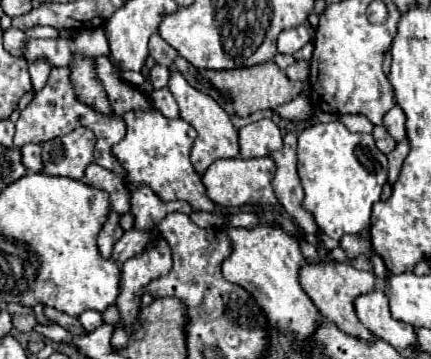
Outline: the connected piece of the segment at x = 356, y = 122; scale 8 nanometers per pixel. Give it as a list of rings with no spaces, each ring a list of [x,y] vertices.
[[[339,115],[337,121],[343,123],[349,131],[361,131],[361,133],[371,133],[373,131],[369,119],[363,117],[363,115]]]

